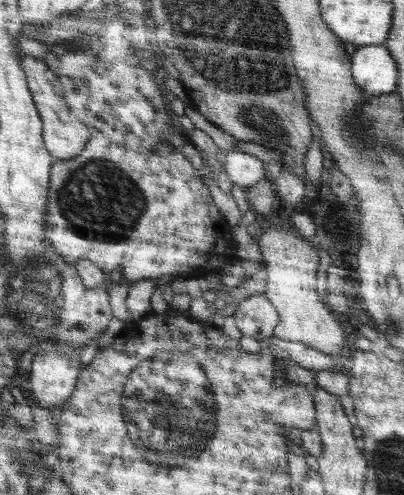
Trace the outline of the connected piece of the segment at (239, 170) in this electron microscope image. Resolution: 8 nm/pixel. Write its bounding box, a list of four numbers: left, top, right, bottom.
[224,151,273,187]

